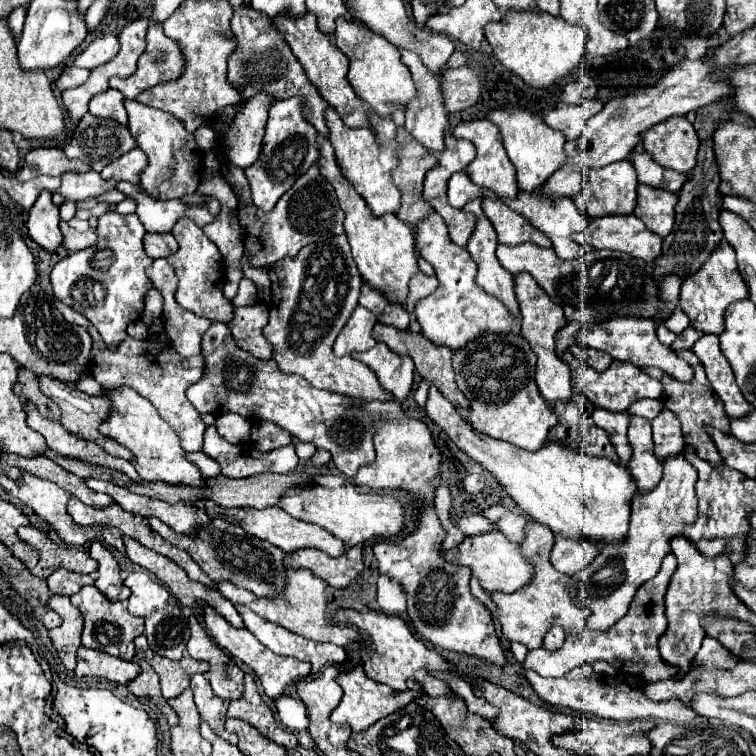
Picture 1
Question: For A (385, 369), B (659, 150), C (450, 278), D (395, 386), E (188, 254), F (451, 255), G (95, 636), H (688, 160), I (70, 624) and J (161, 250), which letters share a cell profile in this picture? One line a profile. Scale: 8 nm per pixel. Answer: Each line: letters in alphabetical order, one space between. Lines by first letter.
A D
B H
C F
E
G
I
J

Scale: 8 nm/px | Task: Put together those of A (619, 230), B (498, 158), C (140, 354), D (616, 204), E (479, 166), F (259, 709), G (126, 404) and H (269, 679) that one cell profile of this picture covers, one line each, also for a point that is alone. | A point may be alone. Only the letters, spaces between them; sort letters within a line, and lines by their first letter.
A
B E
C
D
F
G
H

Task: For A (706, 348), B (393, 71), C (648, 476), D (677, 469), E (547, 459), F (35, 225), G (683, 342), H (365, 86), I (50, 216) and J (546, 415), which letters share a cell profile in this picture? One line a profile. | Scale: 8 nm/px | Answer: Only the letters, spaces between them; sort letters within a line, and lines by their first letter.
A
B H
C
D
E
F I
G
J

